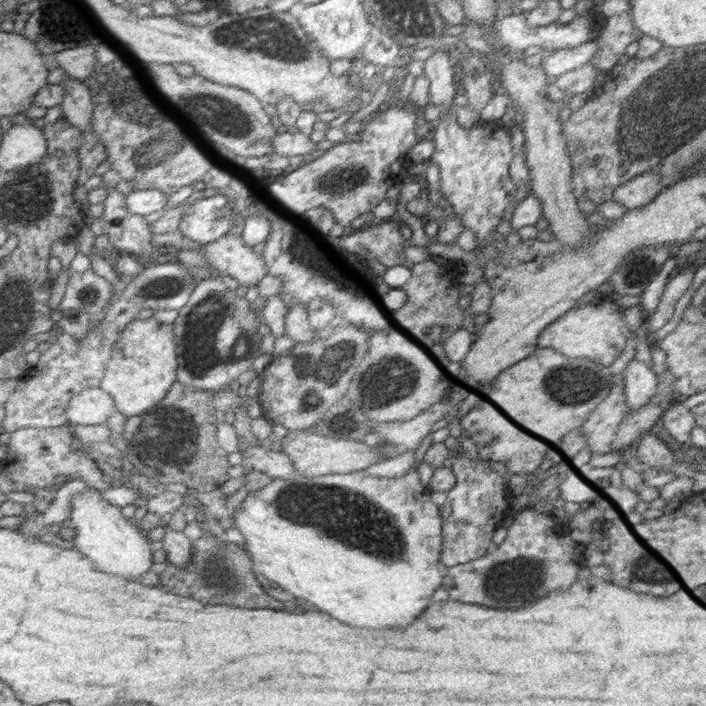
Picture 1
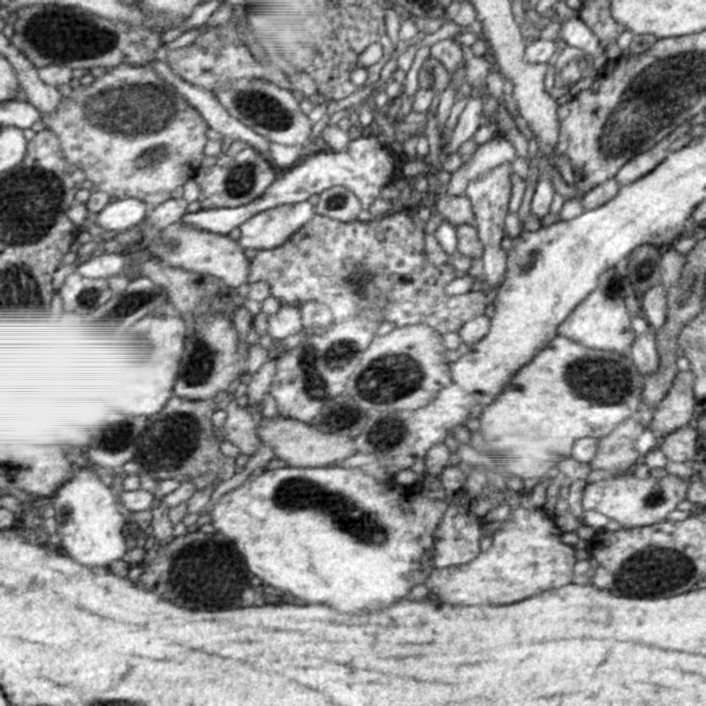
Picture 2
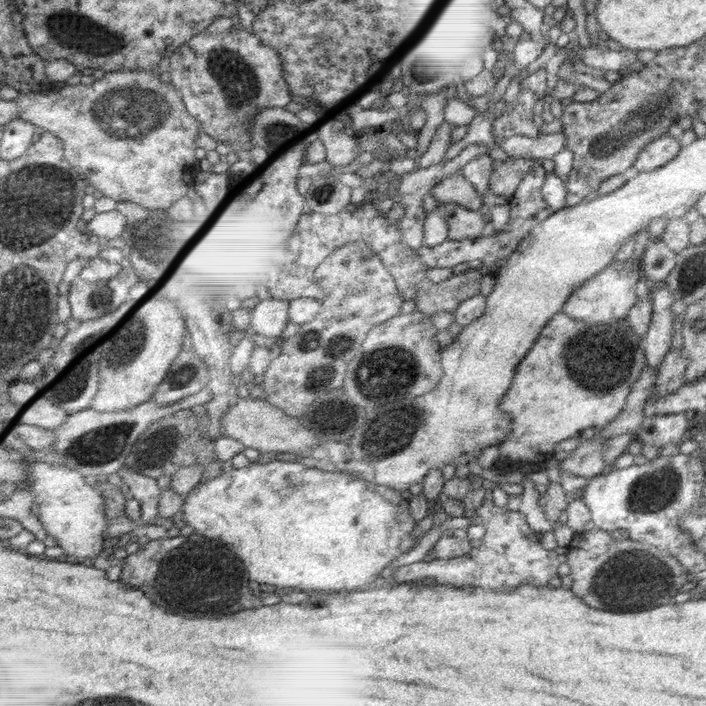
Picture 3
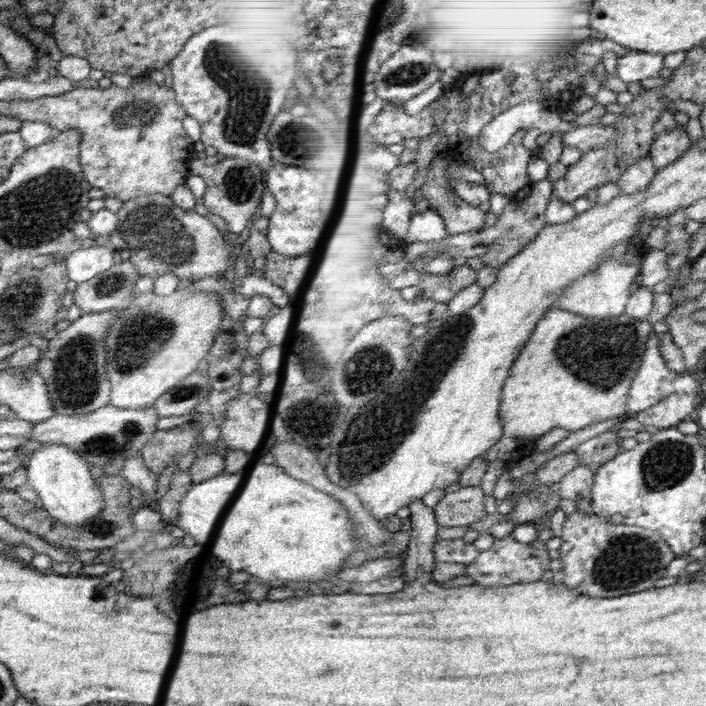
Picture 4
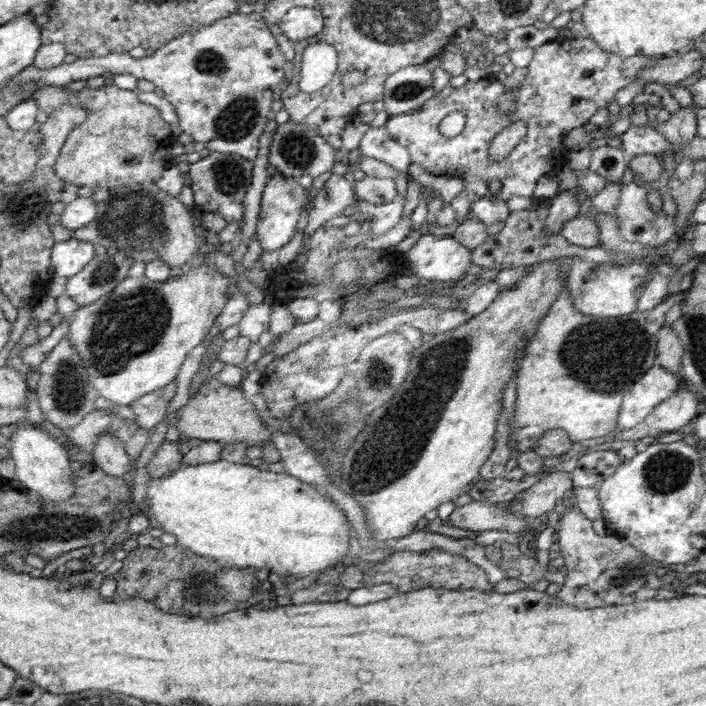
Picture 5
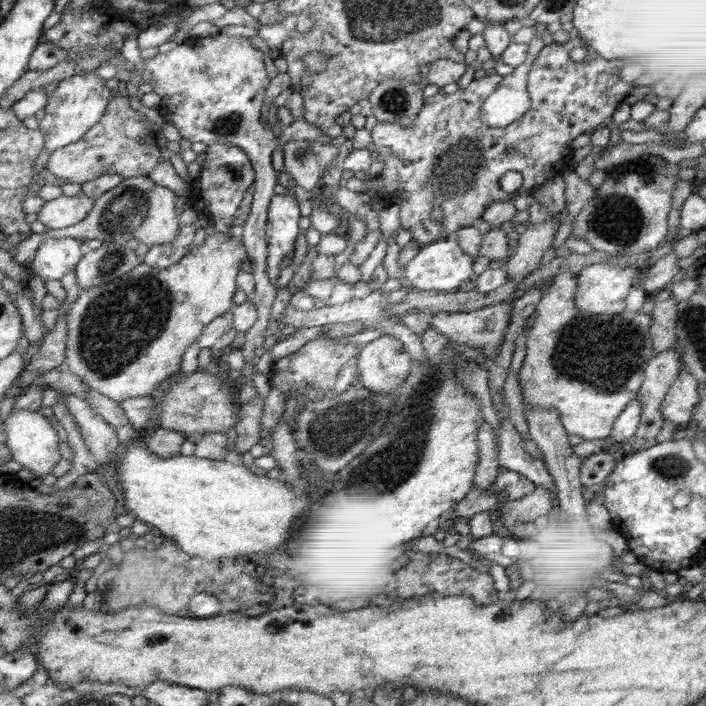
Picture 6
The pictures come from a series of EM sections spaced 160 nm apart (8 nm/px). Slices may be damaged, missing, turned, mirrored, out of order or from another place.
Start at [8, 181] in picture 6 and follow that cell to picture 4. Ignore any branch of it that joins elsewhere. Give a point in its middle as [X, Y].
[4, 149]

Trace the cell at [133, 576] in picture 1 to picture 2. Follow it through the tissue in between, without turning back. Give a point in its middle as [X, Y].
[92, 528]

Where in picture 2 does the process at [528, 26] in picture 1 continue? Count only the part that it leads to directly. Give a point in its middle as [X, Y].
[575, 32]

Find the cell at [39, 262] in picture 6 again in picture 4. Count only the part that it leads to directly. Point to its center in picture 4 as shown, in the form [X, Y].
[87, 262]

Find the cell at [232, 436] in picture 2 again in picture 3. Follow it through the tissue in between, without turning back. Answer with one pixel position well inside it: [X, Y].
[202, 301]

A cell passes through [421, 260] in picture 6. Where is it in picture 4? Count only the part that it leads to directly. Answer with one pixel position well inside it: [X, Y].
[429, 226]

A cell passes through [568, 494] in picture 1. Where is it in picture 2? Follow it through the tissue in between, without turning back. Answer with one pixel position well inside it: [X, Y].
[638, 503]

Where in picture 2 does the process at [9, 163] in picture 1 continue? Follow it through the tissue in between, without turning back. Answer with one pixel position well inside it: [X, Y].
[4, 152]

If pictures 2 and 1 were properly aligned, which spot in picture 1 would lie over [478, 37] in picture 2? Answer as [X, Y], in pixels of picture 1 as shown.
[465, 49]

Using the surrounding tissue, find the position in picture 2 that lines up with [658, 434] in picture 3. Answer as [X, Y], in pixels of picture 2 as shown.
[674, 442]

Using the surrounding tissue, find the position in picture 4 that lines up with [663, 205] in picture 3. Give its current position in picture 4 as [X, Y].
[658, 219]

